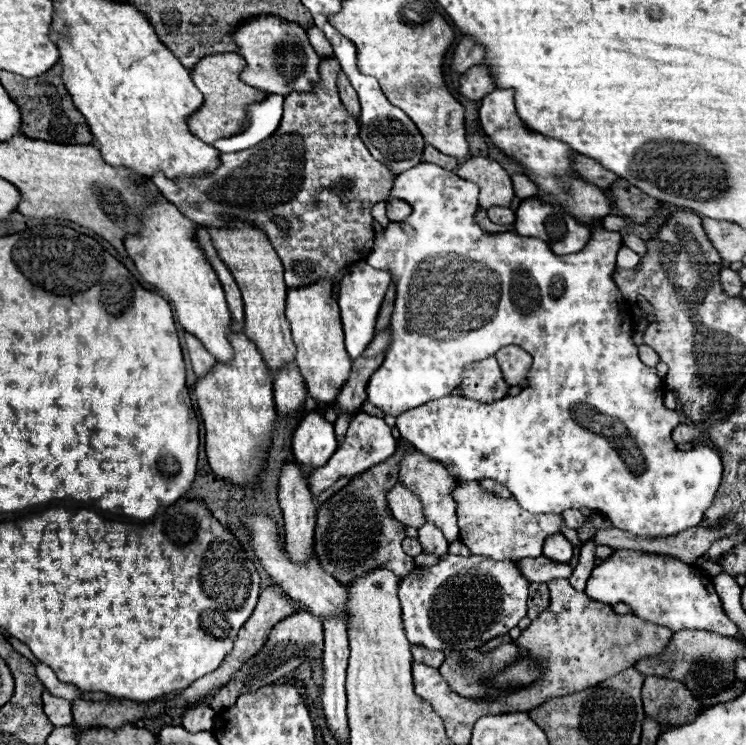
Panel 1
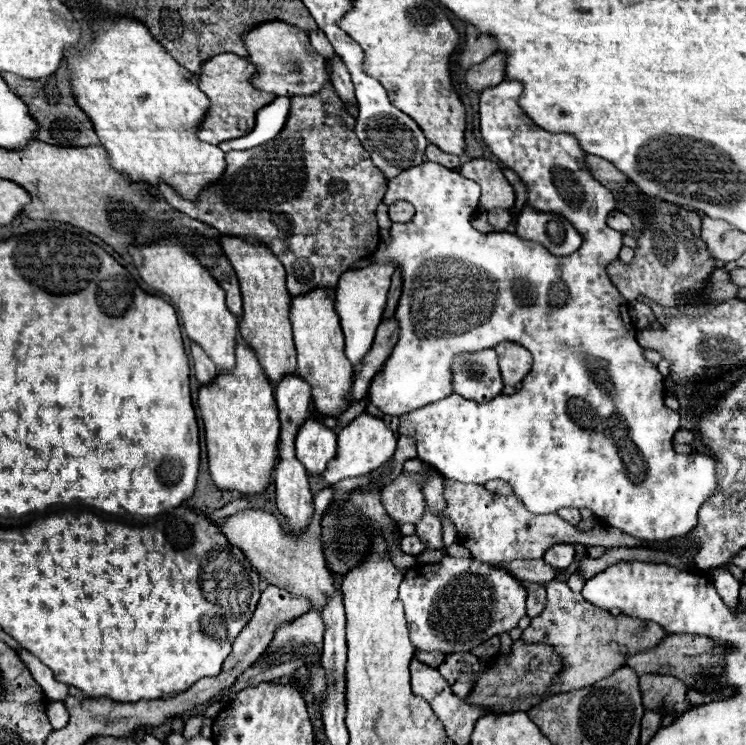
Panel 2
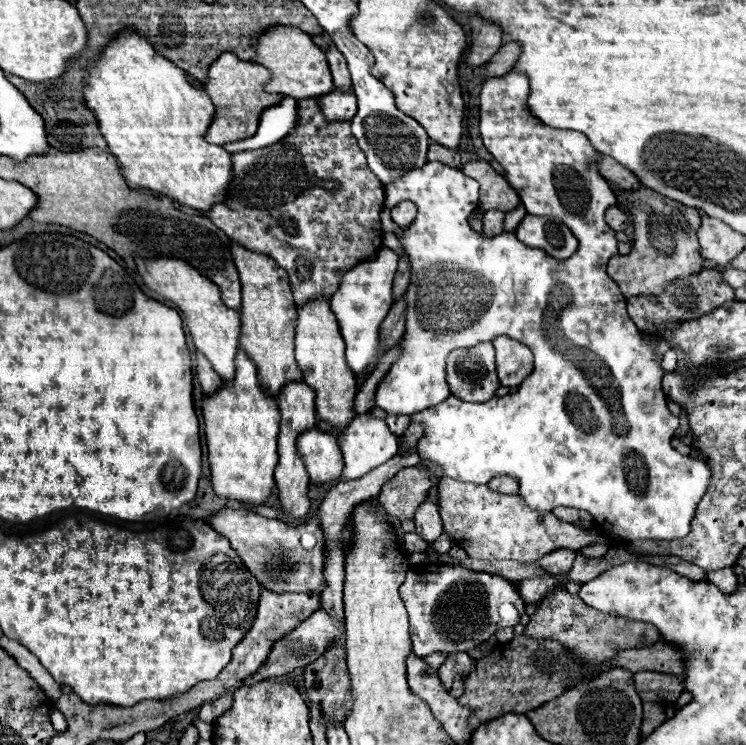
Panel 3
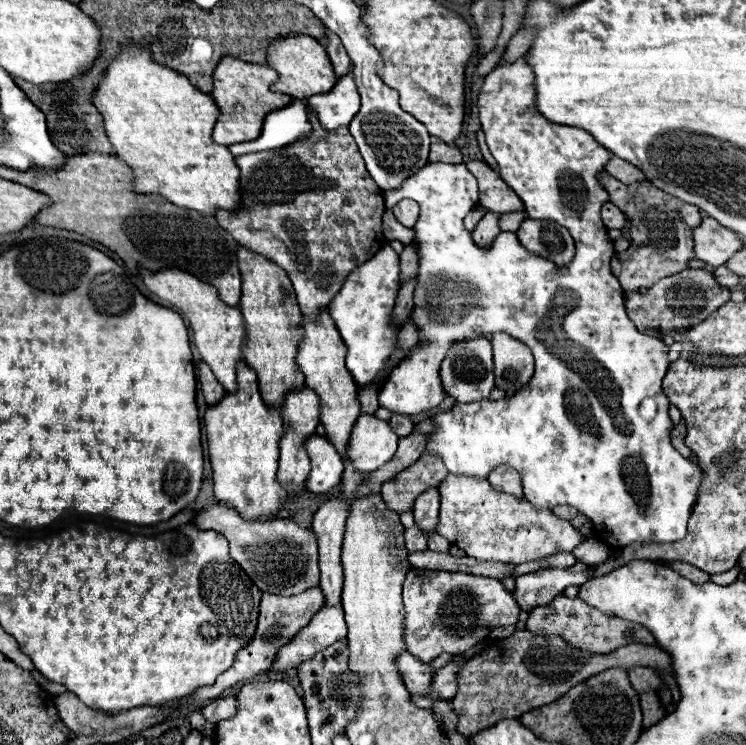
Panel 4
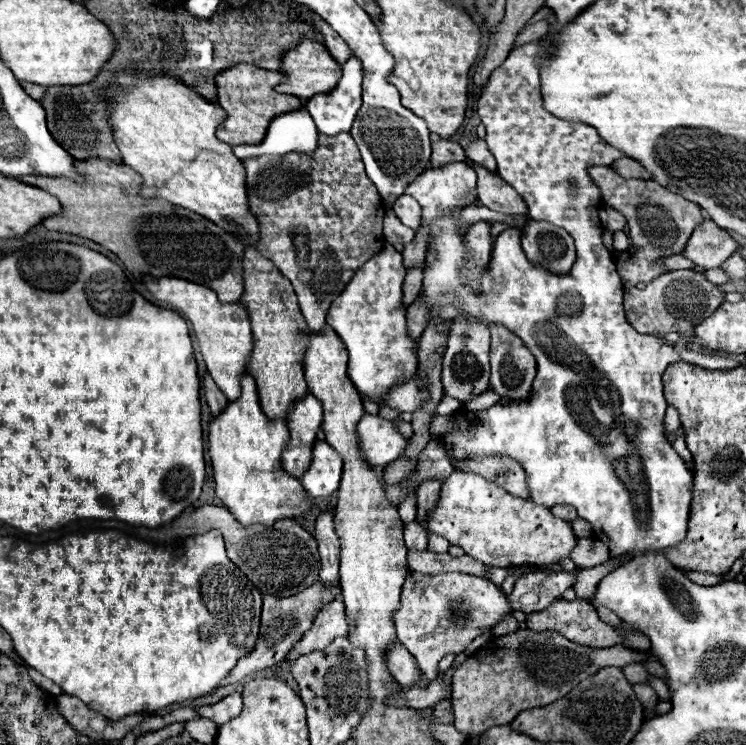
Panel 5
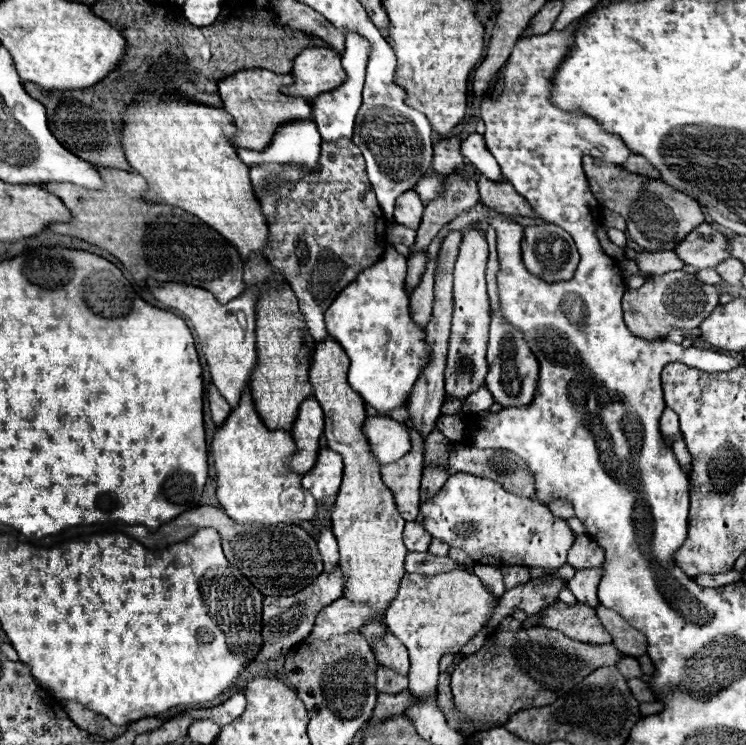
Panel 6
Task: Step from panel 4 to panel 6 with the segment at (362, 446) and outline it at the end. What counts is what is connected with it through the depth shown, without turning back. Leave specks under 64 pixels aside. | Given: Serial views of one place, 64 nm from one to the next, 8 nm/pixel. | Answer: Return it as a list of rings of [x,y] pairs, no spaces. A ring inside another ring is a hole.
[[[368,416],[364,434],[380,464],[392,464],[410,452],[408,428],[388,416]]]

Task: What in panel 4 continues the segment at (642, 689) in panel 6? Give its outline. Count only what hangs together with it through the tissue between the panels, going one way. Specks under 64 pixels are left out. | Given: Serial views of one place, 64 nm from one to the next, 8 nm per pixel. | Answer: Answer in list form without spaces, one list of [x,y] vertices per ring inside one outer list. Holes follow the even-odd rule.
[[[654,692],[640,694],[640,704],[642,704],[642,712],[644,712],[644,728],[648,728],[654,722],[664,718],[664,708]]]

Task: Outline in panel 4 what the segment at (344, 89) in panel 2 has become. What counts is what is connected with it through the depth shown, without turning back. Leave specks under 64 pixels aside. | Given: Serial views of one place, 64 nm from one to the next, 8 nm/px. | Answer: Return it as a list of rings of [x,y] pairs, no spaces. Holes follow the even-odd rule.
[[[328,32],[328,46],[326,46],[326,50],[328,50],[328,56],[330,56],[332,64],[334,64],[334,70],[336,70],[338,78],[344,76],[348,66],[350,66],[350,58],[348,58],[348,52],[344,50],[340,38],[336,34],[332,34],[332,32]]]

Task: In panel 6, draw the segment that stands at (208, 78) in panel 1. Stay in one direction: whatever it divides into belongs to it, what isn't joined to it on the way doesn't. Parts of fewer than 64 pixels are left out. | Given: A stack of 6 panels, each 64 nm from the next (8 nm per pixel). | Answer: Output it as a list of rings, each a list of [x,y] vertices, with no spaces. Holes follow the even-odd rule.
[[[244,70],[240,74],[232,74],[232,78],[224,78],[220,82],[220,96],[224,98],[224,110],[234,116],[240,134],[232,140],[238,148],[248,150],[266,150],[280,126],[292,120],[312,120],[312,104],[304,98],[286,96],[280,92],[282,86],[290,86],[294,78],[288,74],[274,74],[270,70]]]

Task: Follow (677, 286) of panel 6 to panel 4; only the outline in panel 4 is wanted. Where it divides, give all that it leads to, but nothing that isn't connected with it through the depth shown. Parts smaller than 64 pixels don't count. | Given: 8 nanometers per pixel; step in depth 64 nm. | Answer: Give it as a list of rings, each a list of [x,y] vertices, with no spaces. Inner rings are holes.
[[[682,270],[678,274],[662,278],[646,292],[628,292],[626,294],[626,312],[642,334],[664,338],[668,332],[684,334],[688,330],[688,326],[694,326],[694,324],[706,320],[712,312],[716,312],[728,300],[730,300],[728,288],[720,286],[712,278],[712,272]]]

